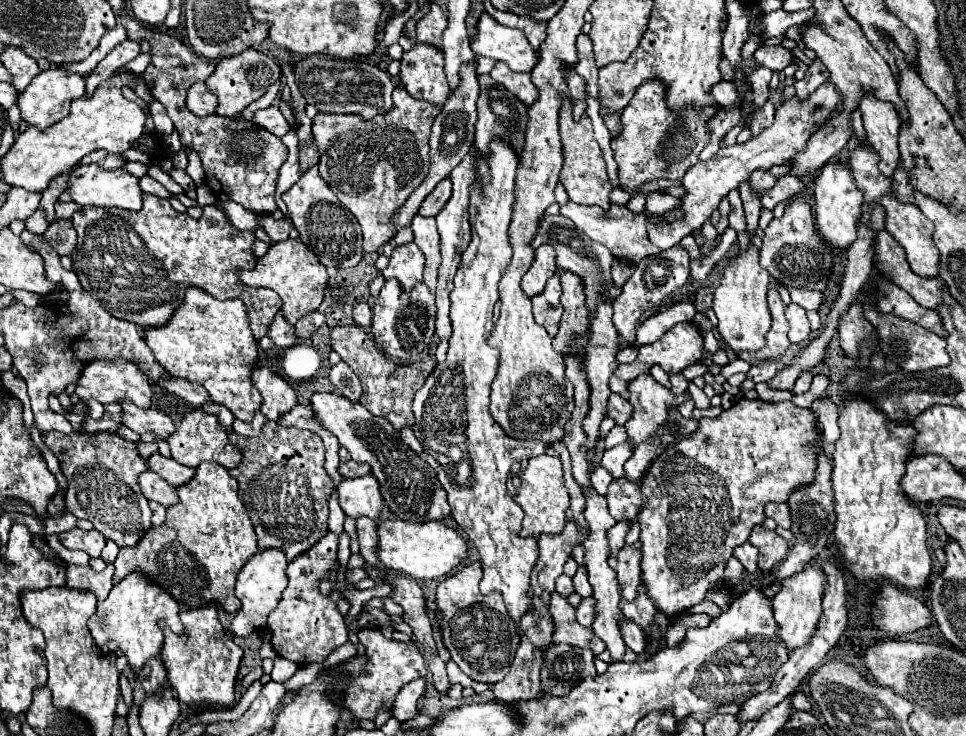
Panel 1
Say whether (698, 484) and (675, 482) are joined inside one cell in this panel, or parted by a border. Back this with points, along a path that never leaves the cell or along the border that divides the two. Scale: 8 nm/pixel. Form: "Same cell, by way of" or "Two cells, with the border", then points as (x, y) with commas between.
Same cell, by way of (686, 480)

